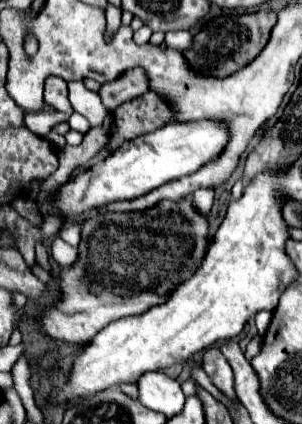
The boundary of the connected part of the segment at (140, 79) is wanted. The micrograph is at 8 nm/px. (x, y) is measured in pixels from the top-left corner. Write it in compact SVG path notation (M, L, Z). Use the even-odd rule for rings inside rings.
M133 68L119 76L113 82L107 82L99 88L99 96L103 100L103 106L113 112L117 106L121 106L125 100L133 100L147 92L147 78L141 68Z

